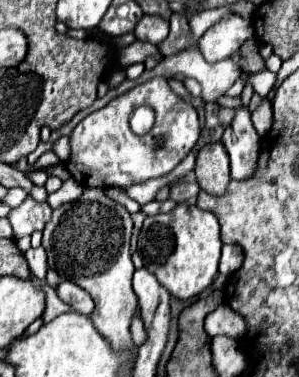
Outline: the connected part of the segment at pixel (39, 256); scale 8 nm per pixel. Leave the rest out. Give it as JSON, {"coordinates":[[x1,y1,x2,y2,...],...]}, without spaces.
{"coordinates":[[37,247,37,249,29,249,25,253,27,261,29,261,29,267,33,271,33,275,41,281,45,281,45,275,47,275,47,255,45,255,45,249,43,247]]}

